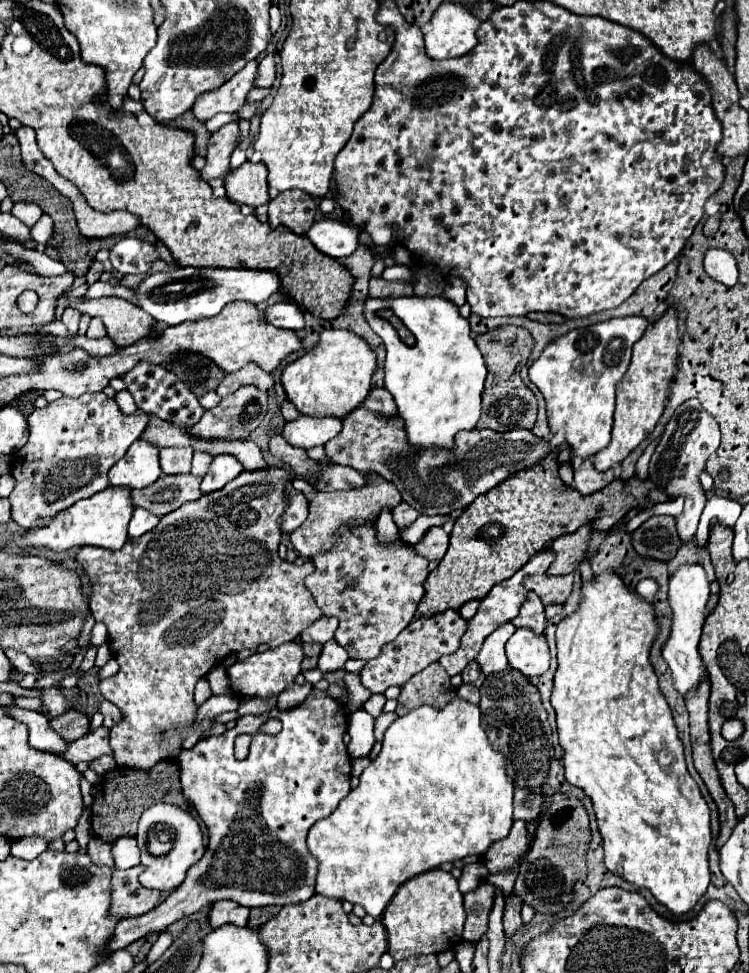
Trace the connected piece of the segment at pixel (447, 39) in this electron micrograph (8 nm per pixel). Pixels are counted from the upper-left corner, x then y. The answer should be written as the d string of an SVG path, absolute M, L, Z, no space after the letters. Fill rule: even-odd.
M442 3L436 13L432 15L430 21L430 31L426 31L424 41L426 41L426 53L430 59L452 59L452 57L462 57L470 53L478 39L476 39L476 29L480 27L480 21L464 7L454 5L454 3Z

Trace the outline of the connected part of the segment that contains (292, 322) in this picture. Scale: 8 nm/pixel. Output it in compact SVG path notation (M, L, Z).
M282 301L282 303L262 309L262 317L266 323L270 323L278 329L290 329L290 331L304 329L302 309L290 301Z

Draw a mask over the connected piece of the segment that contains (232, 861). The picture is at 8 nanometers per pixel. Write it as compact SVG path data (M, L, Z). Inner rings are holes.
M314 689L306 701L294 709L270 709L260 715L244 715L238 719L236 727L226 731L224 735L212 735L202 739L194 749L182 749L178 755L180 779L184 795L194 803L202 821L208 827L208 847L204 857L188 869L184 883L172 891L158 907L148 911L146 915L122 919L118 921L112 939L106 947L108 953L126 949L130 943L146 937L148 933L160 933L176 919L188 917L200 911L214 901L230 899L244 907L266 907L266 905L298 905L308 901L316 893L316 873L318 861L310 853L306 845L306 835L310 827L328 817L338 803L350 793L350 765L352 759L342 741L348 727L348 711L346 707L330 697L326 691ZM278 717L282 721L282 731L278 735L264 735L260 727L270 719ZM240 733L248 733L252 737L250 753L246 759L238 761L234 757L234 739Z

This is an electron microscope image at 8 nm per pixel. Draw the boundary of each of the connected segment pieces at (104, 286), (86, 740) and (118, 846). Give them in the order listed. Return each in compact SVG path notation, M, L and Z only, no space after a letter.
M96 281L94 285L88 287L88 291L86 291L86 295L82 299L96 299L96 297L102 297L102 295L122 297L122 291L124 291L124 285L110 285L110 283Z
M98 727L98 729L90 731L88 735L84 735L82 739L68 743L66 751L60 757L76 765L80 761L94 761L102 755L112 755L106 727Z
M121 837L116 843L112 843L112 855L114 855L116 867L120 869L128 869L140 863L140 853L134 837Z

